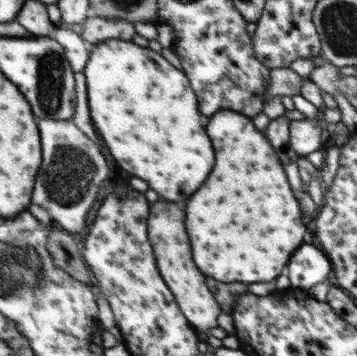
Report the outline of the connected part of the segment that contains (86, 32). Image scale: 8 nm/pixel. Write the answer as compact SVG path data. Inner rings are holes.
M101 17L88 18L82 24L82 27L81 37L89 43L99 43L99 41L105 41L105 39L132 41L136 34L134 24L119 19L109 21L109 19Z

